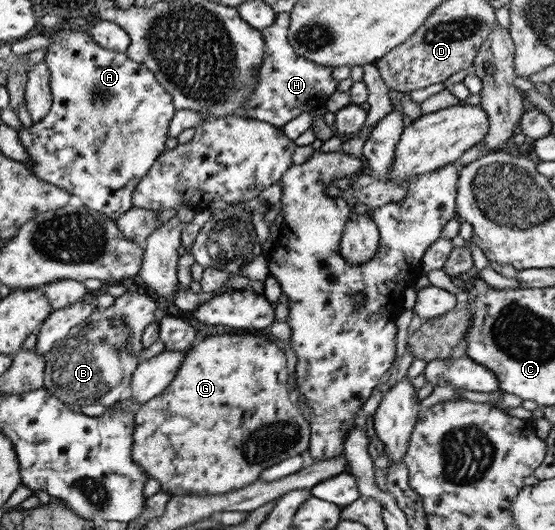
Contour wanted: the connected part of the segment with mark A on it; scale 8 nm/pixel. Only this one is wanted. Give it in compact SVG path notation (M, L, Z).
M57 30L51 33L52 44L46 50L44 63L48 65L50 70L49 88L52 96L52 104L49 113L44 116L40 122L33 123L30 127L17 131L18 138L22 142L22 146L26 154L30 157L29 169L32 170L32 160L42 160L40 162L40 178L50 184L55 184L58 188L63 188L70 194L76 196L77 203L80 203L88 208L92 208L116 220L121 214L124 214L129 208L133 207L133 194L136 185L148 174L150 167L166 150L166 140L168 140L168 129L175 113L175 106L172 100L172 95L156 81L156 78L150 70L144 65L137 64L134 60L128 58L126 52L107 50L98 46L92 41L90 34L80 32L80 30Z

